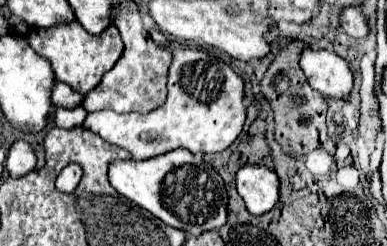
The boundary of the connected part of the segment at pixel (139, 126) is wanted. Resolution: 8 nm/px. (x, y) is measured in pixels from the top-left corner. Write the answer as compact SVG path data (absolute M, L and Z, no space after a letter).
M160 31L150 33L153 41L161 47L170 49L174 55L174 63L170 67L168 73L168 97L166 103L144 113L128 113L128 115L120 115L116 111L94 111L86 115L84 125L88 129L92 129L94 133L98 133L100 137L104 137L106 141L110 141L112 145L124 147L132 159L148 159L154 155L162 155L168 151L174 151L178 147L188 149L190 153L220 153L226 147L230 147L234 143L234 139L240 135L242 127L244 127L244 119L246 119L246 107L242 103L244 99L244 81L220 59L210 57L206 51L190 51L190 49L176 49L172 47L166 40L164 34Z

